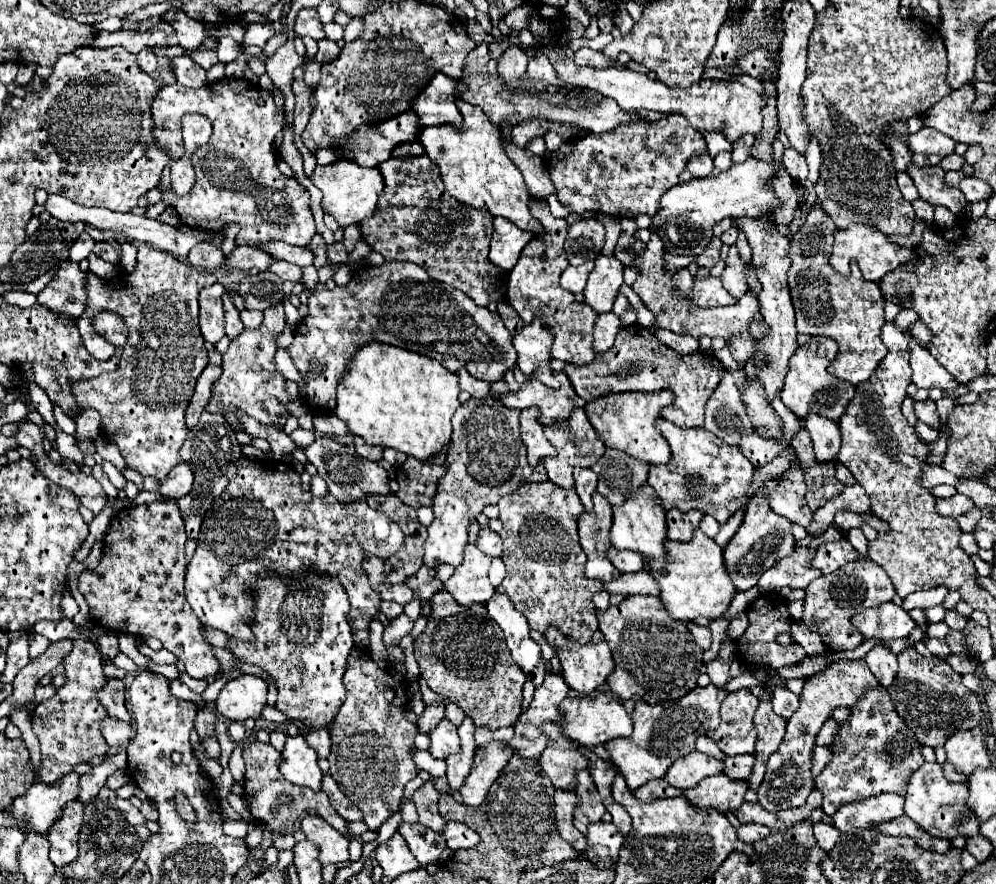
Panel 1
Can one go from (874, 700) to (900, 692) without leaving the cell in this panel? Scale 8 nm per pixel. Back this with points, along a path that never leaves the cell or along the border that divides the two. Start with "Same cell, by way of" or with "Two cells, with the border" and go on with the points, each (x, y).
Two cells, with the border (886, 688), (895, 706), (895, 711), (899, 714), (899, 717), (903, 718), (907, 727), (911, 728), (917, 741), (922, 746)

